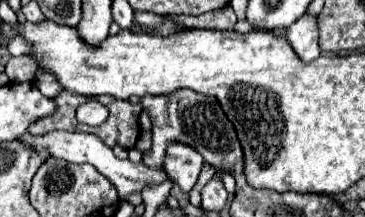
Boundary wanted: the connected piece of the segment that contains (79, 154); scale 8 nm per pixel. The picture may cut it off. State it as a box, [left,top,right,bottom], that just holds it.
[17,132,167,200]

